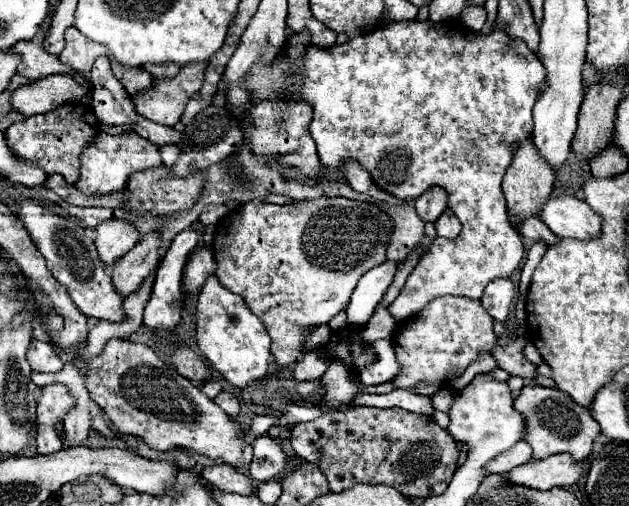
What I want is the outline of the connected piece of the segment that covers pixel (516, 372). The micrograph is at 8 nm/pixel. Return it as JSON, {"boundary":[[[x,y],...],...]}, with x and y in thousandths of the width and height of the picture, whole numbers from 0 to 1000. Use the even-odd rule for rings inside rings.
{"boundary":[[[825,664],[809,684],[793,684],[790,680],[781,700],[784,700],[790,723],[800,727],[803,735],[809,735],[812,743],[825,743],[831,751],[851,751],[854,731],[851,731],[851,723],[831,700],[831,688],[838,684],[838,676],[841,672],[835,664]]]}

